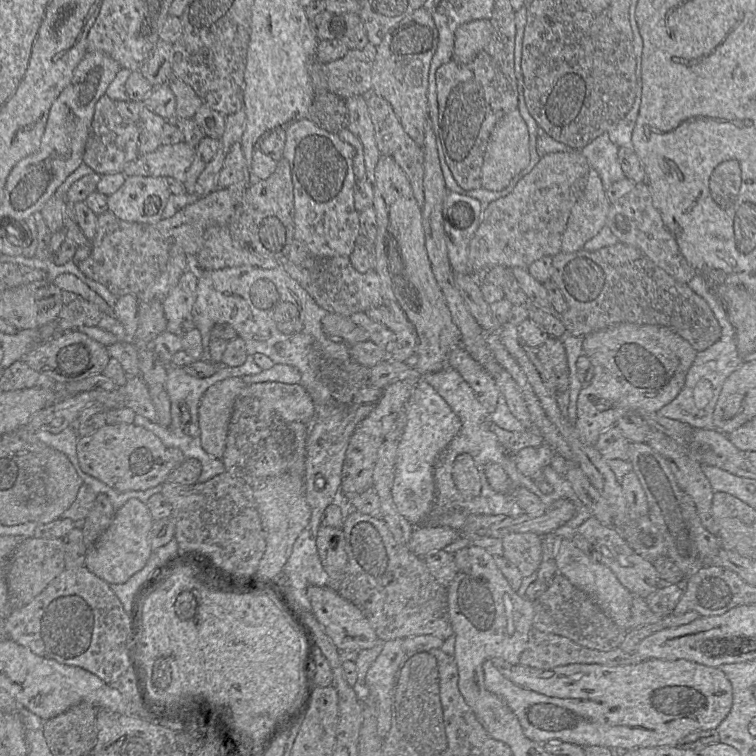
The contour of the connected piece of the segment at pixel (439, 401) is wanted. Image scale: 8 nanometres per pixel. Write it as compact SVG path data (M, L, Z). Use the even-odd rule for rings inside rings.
M418 380L413 392L404 408L404 426L397 447L394 480L391 489L393 502L398 512L405 517L414 527L416 526L443 526L455 530L479 531L478 528L489 527L492 524L504 520L505 515L481 515L472 514L463 509L455 509L441 515L433 514L433 503L435 498L434 468L441 453L461 429L459 417L452 411L445 400L436 390L423 380Z

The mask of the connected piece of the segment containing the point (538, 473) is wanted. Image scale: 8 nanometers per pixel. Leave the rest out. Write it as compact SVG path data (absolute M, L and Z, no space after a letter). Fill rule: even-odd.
M543 443L538 446L524 447L518 450L513 458L517 469L526 477L532 479L542 493L549 493L551 486L543 477L543 469L551 466L554 451Z

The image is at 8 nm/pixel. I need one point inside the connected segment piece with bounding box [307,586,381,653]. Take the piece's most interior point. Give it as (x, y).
(344, 623)

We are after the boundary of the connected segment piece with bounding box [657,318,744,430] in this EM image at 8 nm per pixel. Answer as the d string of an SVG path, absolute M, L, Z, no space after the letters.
M723 318L719 324L722 329L720 339L706 350L697 353L686 375L683 388L674 400L657 412L660 416L688 423L693 428L715 430L713 411L723 384L730 374L744 364L743 357L737 349L734 326L729 318Z

